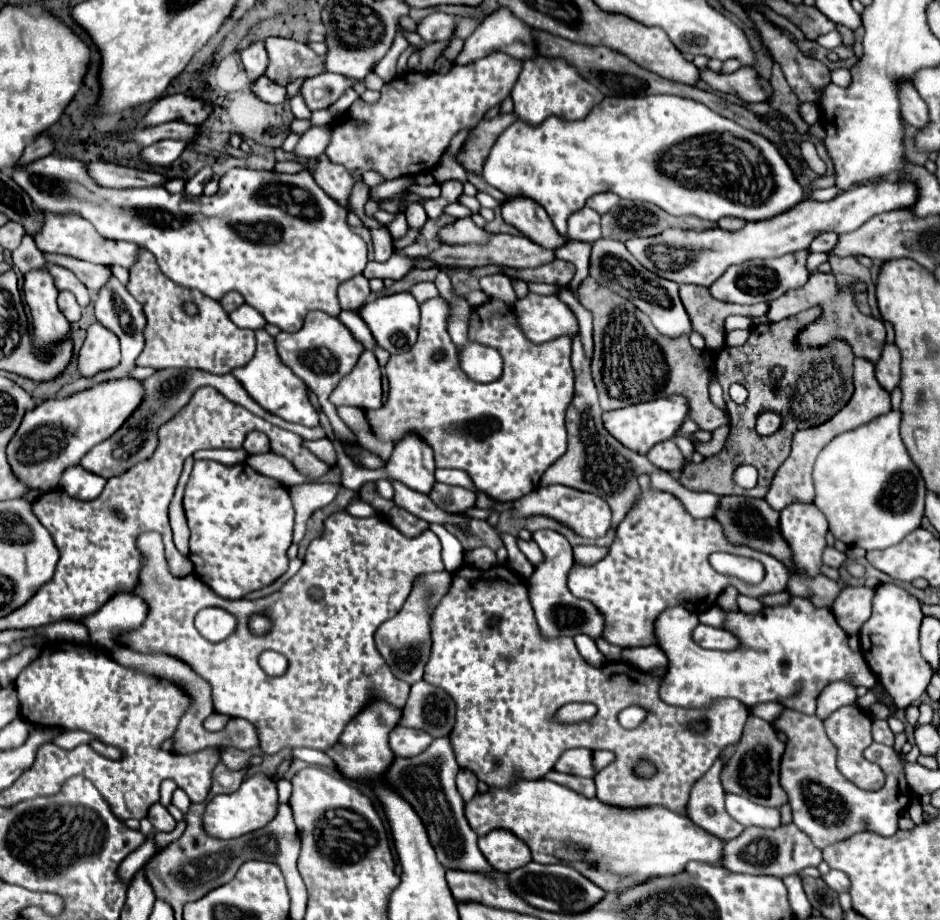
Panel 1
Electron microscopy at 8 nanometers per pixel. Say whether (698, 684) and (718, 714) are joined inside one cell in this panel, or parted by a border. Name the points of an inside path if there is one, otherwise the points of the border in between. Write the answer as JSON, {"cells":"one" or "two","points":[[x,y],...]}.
{"cells":"two","points":[[661,677],[658,694],[660,700],[663,700],[670,706],[700,709],[712,707],[718,700],[733,698],[749,707]]}

